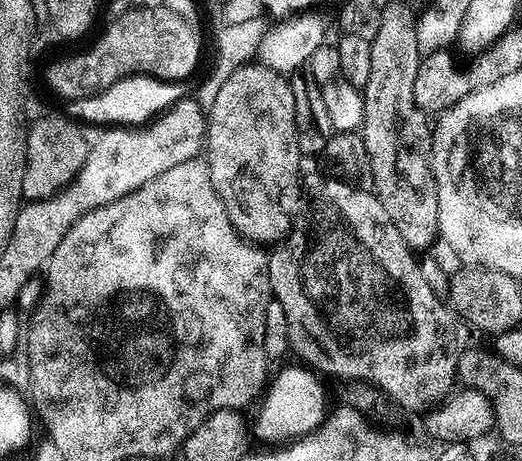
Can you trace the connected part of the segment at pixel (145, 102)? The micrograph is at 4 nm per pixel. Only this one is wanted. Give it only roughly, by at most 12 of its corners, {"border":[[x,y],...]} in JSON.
{"border":[[131,74],[69,101],[81,123],[135,128],[185,97],[183,81]]}

